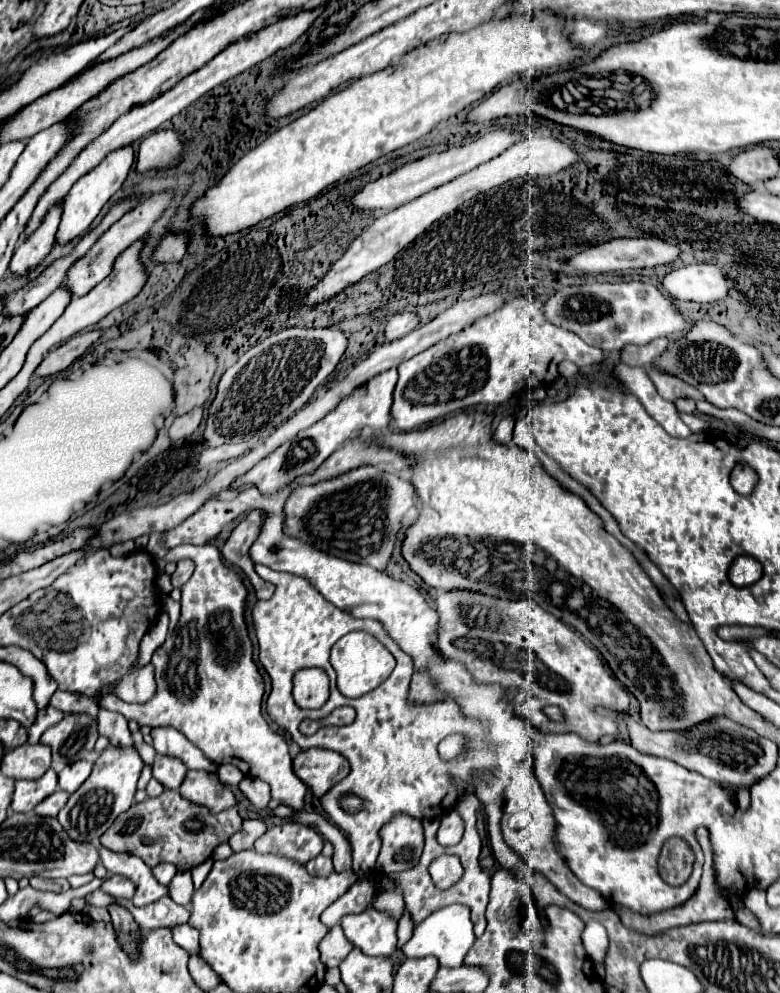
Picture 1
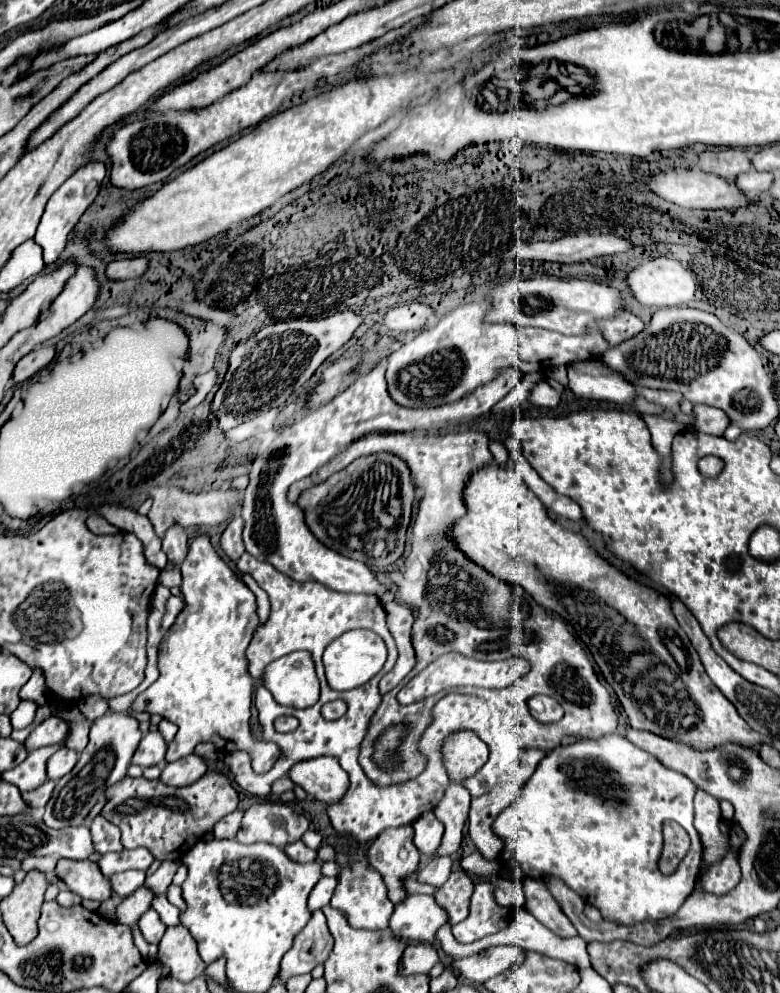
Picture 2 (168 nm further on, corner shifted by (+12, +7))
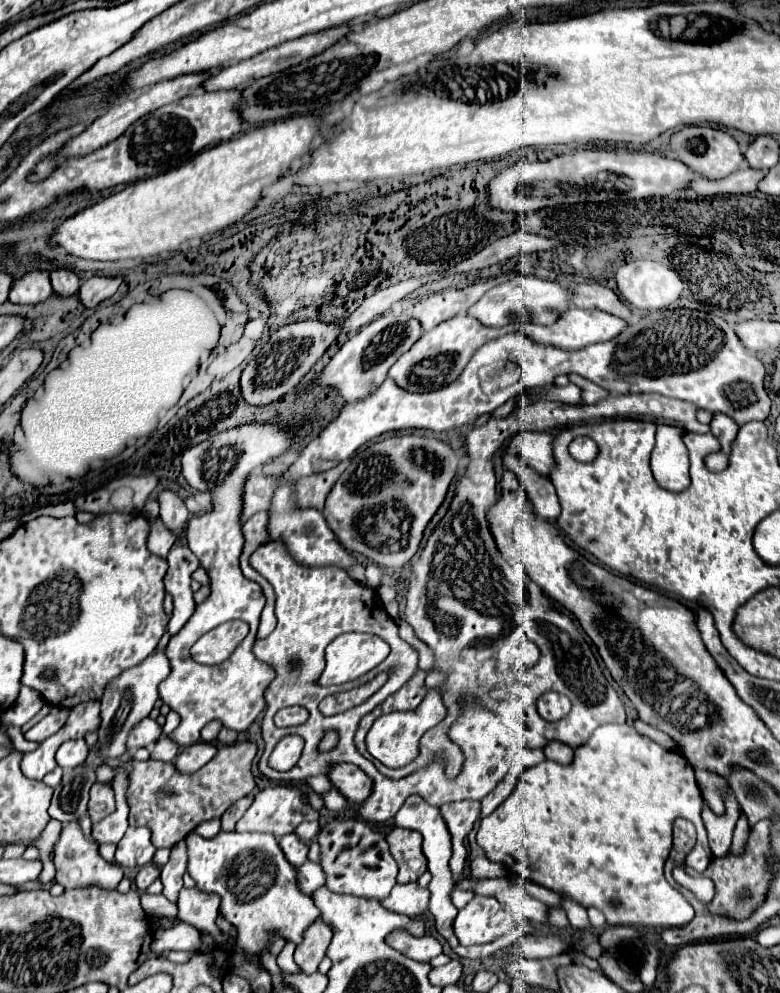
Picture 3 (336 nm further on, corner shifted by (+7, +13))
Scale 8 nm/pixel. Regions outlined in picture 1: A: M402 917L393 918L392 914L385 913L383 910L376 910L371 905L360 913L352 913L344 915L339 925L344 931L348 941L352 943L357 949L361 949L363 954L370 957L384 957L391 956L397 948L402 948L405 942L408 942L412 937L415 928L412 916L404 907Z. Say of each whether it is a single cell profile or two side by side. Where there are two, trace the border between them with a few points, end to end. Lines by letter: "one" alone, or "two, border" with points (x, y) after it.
A: two, border (399, 919), (396, 928), (397, 947)

